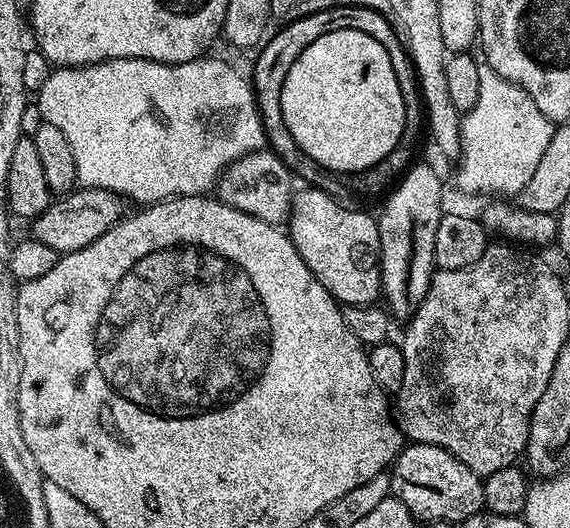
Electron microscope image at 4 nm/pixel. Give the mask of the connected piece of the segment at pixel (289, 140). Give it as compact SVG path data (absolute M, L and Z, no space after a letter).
M286 23L279 28L271 38L258 49L255 54L254 68L249 75L252 90L255 92L256 106L259 109L259 118L262 121L264 141L272 153L278 155L279 159L287 166L292 175L305 181L306 185L336 195L339 188L338 178L334 173L317 164L311 156L301 149L293 140L292 133L284 124L284 113L281 112L280 92L284 87L285 76L288 75L289 68L293 66L293 61L309 45L313 44L320 36L329 35L331 26L319 26L319 30L291 30Z

